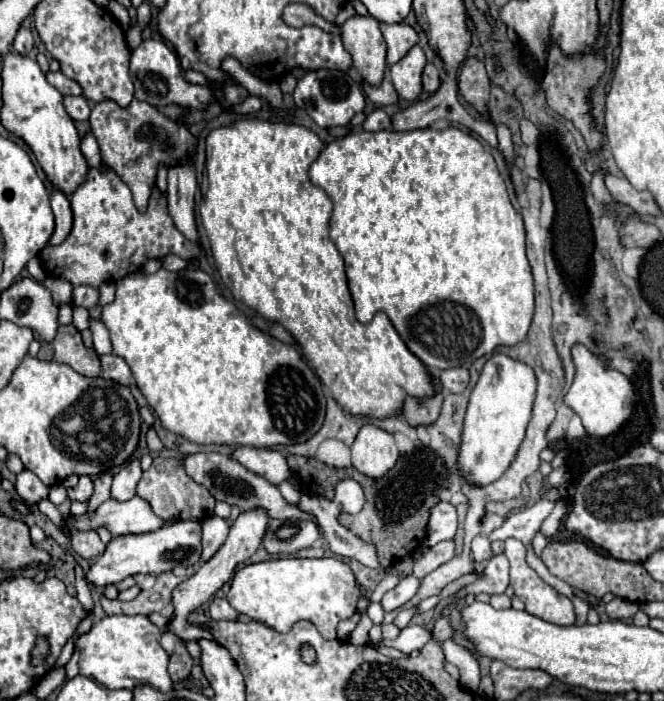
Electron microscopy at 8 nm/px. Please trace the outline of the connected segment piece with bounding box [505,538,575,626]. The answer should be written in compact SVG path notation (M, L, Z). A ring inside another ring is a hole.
M505 540L505 556L511 564L511 586L515 590L515 596L521 598L525 602L525 610L537 618L543 618L551 624L559 624L559 626L571 626L575 624L575 612L573 612L573 604L567 596L559 594L555 588L551 588L549 584L545 584L525 562L525 546L519 540Z

